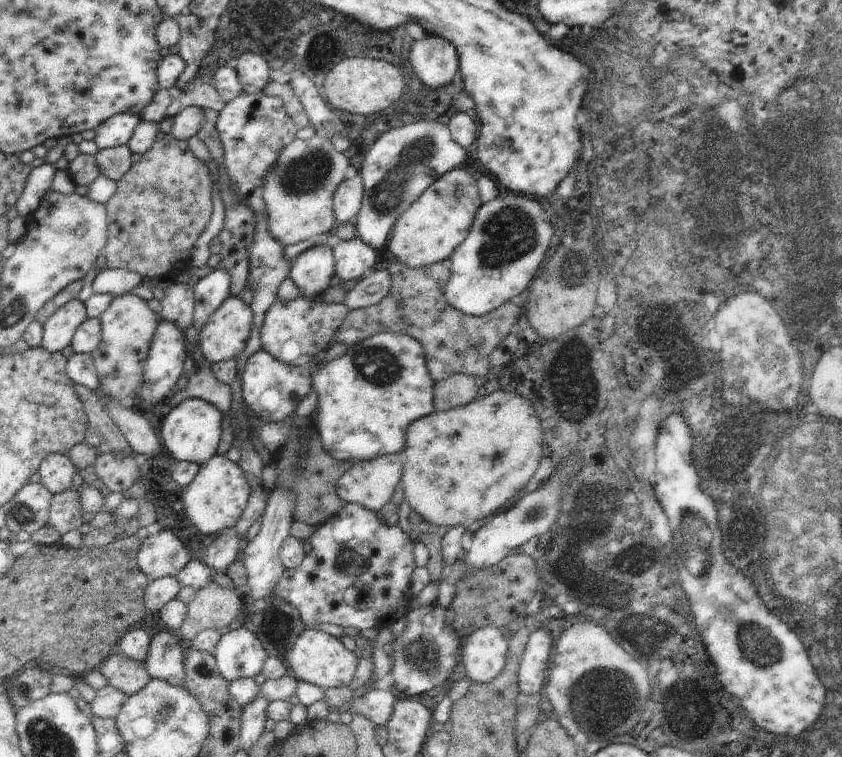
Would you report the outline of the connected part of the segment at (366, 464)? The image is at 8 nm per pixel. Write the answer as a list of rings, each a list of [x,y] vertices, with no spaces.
[[[387,454],[359,463],[354,462],[336,482],[336,492],[345,503],[356,503],[378,513],[391,501],[402,475],[403,465],[397,454]]]

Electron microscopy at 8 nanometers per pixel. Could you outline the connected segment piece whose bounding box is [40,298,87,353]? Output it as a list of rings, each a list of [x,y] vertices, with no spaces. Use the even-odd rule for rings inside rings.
[[[78,298],[61,306],[43,324],[43,335],[40,346],[57,353],[71,344],[74,333],[87,319],[85,303]]]

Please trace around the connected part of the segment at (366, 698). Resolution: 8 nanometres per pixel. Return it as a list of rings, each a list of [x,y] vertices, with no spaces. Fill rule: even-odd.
[[[370,689],[361,697],[354,696],[344,709],[349,710],[352,715],[364,715],[370,722],[381,727],[390,720],[397,699],[392,691]]]

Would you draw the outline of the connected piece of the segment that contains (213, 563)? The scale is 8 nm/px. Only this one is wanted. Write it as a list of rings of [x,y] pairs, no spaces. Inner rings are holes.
[[[236,525],[221,532],[217,538],[205,551],[200,562],[206,563],[212,570],[225,572],[225,570],[236,560],[239,552],[238,543],[241,540]]]

